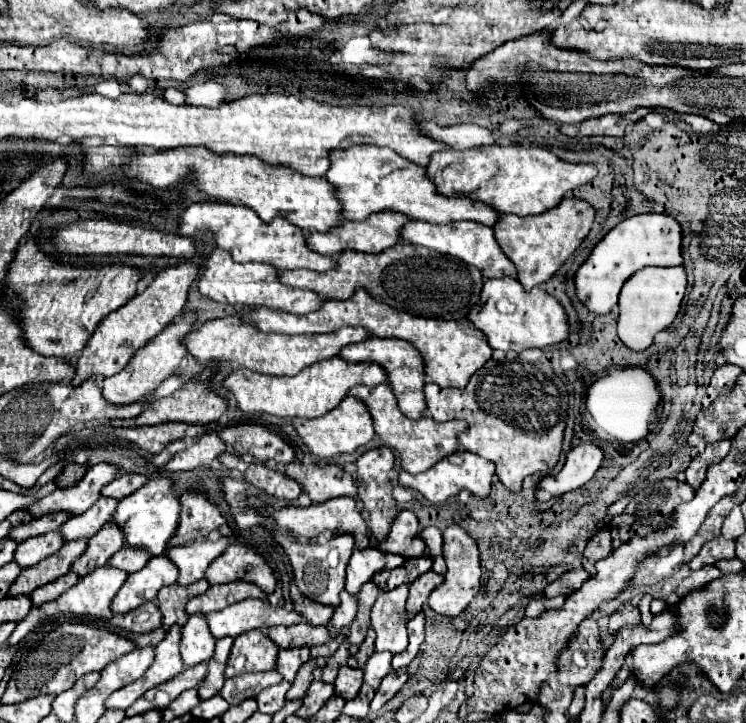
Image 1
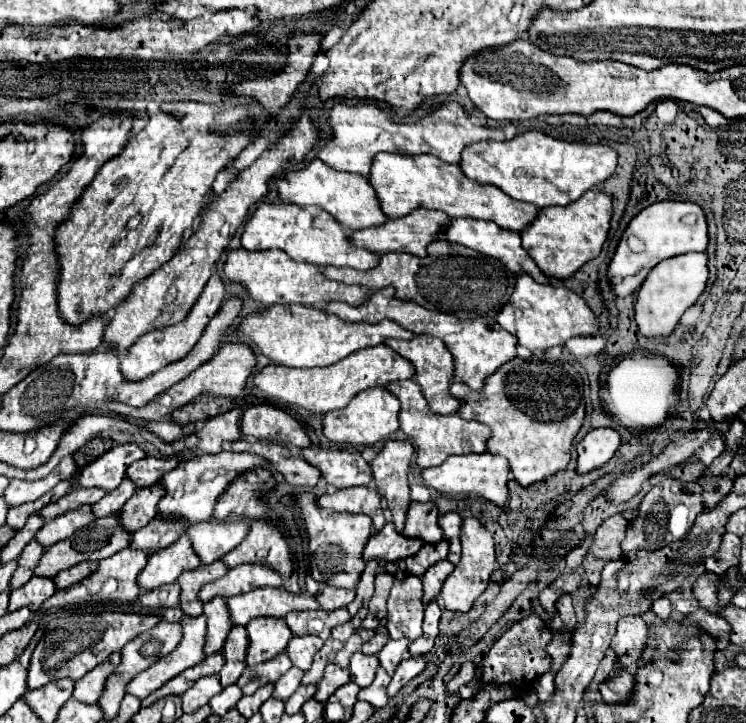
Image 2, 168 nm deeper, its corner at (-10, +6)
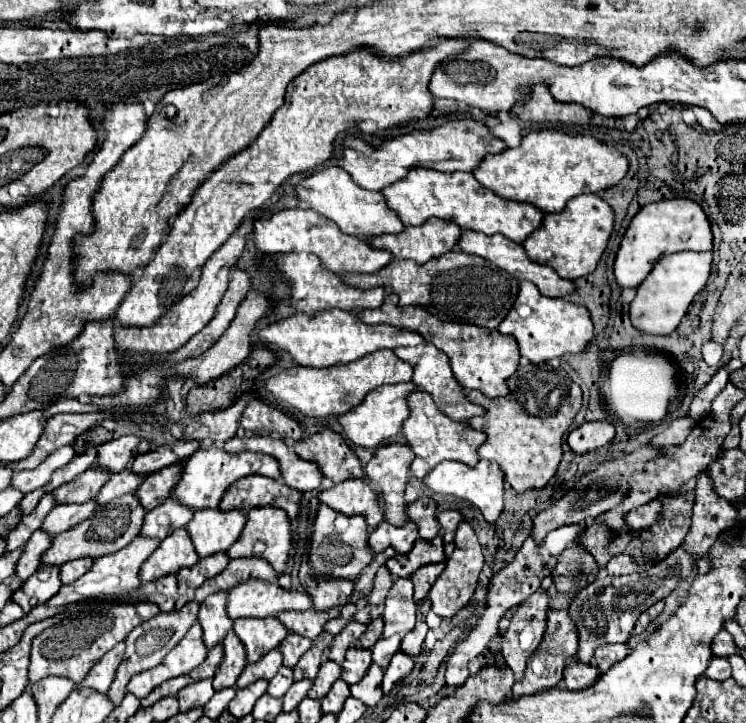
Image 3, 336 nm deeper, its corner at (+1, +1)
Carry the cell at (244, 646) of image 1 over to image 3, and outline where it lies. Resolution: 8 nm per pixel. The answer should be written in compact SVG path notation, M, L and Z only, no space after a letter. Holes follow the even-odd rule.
M276 617L236 619L234 631L246 647L248 663L256 663L270 649L276 649L288 635L288 629Z

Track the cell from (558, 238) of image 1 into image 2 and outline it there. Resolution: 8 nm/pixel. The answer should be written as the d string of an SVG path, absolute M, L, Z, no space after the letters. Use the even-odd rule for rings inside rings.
M591 188L591 192L585 192L579 200L567 206L541 208L539 216L521 232L523 248L545 276L565 280L601 252L603 242L607 240L611 214L611 198L599 188Z

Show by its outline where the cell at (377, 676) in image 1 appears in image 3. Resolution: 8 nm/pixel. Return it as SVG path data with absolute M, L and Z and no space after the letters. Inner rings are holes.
M400 635L378 639L376 645L372 647L372 661L376 665L380 665L382 669L386 669L388 663L390 663L390 659L392 659L392 655L400 649L400 641L402 641Z

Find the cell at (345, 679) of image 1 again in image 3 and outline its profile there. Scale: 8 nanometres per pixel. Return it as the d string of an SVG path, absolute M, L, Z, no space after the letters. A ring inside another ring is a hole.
M350 647L348 653L346 653L346 659L344 659L344 663L342 663L342 679L344 679L348 685L358 683L358 681L366 675L370 663L372 663L370 649Z

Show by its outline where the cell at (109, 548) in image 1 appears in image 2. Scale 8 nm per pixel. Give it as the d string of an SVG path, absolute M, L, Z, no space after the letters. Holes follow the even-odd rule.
M153 484L149 488L139 488L131 496L131 500L127 500L123 510L119 512L121 528L125 528L129 534L133 534L135 530L149 524L157 516L157 502L163 494L165 492L163 492L163 488L159 488L159 484Z

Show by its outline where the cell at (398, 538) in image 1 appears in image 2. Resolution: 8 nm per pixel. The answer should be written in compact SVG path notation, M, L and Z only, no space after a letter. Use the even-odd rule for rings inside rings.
M411 502L409 512L407 512L407 522L403 528L403 536L411 536L411 538L419 538L425 544L435 544L439 540L443 540L443 532L437 524L437 506L433 502Z

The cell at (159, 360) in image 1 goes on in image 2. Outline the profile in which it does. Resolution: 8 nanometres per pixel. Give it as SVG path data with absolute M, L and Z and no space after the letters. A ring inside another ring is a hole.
M211 276L207 286L205 286L205 290L197 298L197 302L193 304L193 308L191 308L191 312L187 314L185 320L181 320L181 322L177 322L173 326L167 326L163 330L153 330L153 332L147 332L145 336L141 336L131 346L131 350L125 356L121 356L121 374L125 376L125 380L129 380L129 382L145 380L147 376L155 374L157 370L165 368L167 364L173 364L173 362L181 360L183 356L187 356L191 352L191 348L197 344L197 340L201 338L201 334L203 334L205 326L209 324L209 320L221 308L223 294L225 294L225 288L223 288L221 278L219 276Z

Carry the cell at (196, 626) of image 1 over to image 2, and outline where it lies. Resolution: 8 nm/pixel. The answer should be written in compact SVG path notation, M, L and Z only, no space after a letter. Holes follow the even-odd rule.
M219 596L215 600L209 600L207 604L203 604L203 612L207 616L207 640L205 640L205 654L215 654L223 650L225 638L231 630L231 620L229 620L229 612L227 612L227 604L225 600L221 600Z

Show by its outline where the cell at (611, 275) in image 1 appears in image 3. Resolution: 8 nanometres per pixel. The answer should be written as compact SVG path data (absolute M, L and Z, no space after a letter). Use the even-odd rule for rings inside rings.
M666 199L642 207L632 219L626 235L622 237L614 275L622 289L638 287L646 275L652 271L658 257L678 251L712 251L712 229L704 209L690 199Z

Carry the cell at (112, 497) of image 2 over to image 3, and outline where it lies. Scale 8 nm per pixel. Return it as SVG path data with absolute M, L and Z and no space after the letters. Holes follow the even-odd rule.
M128 465L128 469L122 469L120 473L114 473L108 479L108 483L100 489L100 495L96 497L96 501L98 501L98 505L106 505L124 493L134 493L142 485L142 481L144 481L144 477L134 475Z

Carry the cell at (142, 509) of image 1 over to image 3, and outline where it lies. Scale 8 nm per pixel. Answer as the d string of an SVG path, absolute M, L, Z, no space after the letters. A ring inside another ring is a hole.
M212 445L210 449L202 447L192 457L186 459L180 483L174 487L174 491L172 491L170 497L176 499L176 501L180 501L182 505L192 507L194 511L218 507L224 491L236 479L252 475L252 473L264 475L264 477L270 477L270 479L280 479L280 465L276 465L274 457L268 457L264 453L248 453L248 451L244 451L244 453L228 453L224 449L218 449L216 445Z

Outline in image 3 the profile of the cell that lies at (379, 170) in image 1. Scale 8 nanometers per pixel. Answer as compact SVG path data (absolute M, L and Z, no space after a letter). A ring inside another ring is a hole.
M412 169L406 179L396 181L394 185L388 185L382 189L384 197L388 199L388 205L400 215L404 225L422 225L430 217L437 217L446 221L458 223L462 229L470 231L482 231L486 235L500 233L514 243L522 243L532 235L536 229L542 227L544 213L536 209L532 203L520 203L520 201L508 201L486 189L476 181L472 173L440 173L432 169Z

